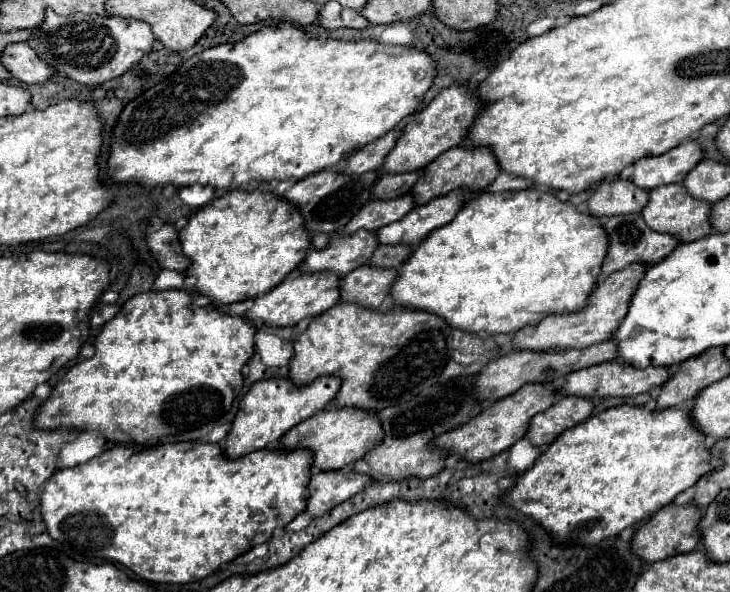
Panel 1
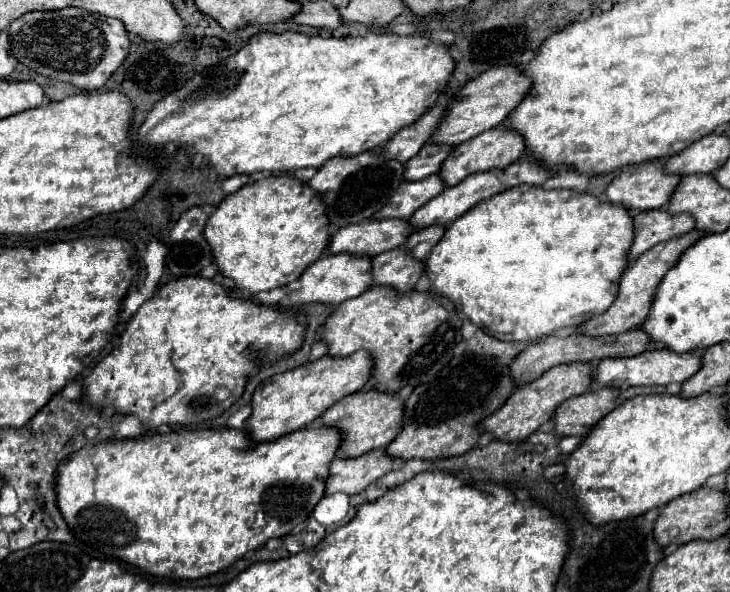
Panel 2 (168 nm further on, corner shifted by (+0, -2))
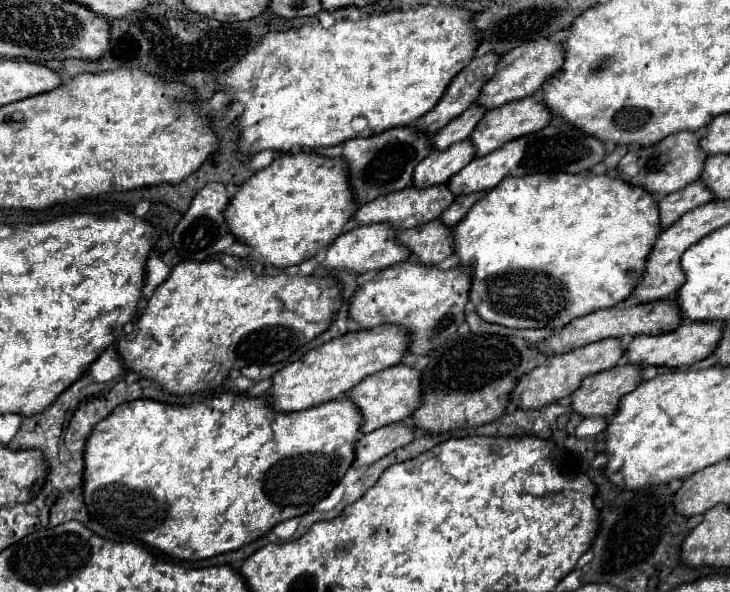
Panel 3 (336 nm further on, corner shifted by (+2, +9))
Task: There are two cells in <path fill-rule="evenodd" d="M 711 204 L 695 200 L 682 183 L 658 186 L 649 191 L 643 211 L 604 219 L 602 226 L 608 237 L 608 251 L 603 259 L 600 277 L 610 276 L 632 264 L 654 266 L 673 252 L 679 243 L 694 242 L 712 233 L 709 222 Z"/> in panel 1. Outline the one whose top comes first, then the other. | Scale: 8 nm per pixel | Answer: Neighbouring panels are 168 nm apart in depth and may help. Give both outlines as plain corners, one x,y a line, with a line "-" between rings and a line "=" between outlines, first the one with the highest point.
682,183
658,186
649,191
646,206
641,211
641,216
647,226
658,234
674,236
679,243
694,242
712,233
709,222
711,204
695,200
685,191
=
641,213
608,217
608,219
603,220
602,226
608,237
608,251
603,259
601,278
617,273
619,270
624,270
632,264
640,264
643,267
654,266
671,254
679,244
674,236
658,234
651,230
643,220

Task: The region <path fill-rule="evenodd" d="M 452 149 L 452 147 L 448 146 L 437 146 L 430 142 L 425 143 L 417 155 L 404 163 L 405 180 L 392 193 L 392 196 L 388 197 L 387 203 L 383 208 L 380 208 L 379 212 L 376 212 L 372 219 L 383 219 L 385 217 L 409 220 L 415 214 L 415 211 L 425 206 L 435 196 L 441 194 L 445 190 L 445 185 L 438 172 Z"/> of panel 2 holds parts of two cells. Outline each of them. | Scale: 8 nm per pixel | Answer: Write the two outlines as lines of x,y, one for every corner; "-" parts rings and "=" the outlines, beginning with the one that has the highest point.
430,142
425,143
417,155
404,163
404,179
406,181
423,180
431,174
438,173
452,149
452,147
437,146
=
438,173
431,174
423,180
404,180
372,219
385,217
409,220
415,211
425,206
429,200
441,194
443,190
445,190
444,181

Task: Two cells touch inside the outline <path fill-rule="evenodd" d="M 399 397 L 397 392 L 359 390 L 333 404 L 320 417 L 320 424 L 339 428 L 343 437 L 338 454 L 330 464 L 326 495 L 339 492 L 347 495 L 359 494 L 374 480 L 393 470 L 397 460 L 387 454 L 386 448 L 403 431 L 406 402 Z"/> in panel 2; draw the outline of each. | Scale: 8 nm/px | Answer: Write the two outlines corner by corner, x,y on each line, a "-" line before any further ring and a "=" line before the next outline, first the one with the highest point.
375,389
359,390
339,400
320,417
324,427
339,428
343,440
336,457
358,457
376,448
386,449
388,444
403,431
403,417
406,402
397,392
381,392
=
381,448
353,458
335,457
330,464
325,494
359,494
374,480
391,472
396,463
396,458

